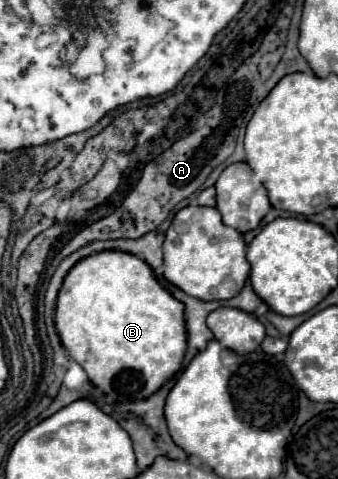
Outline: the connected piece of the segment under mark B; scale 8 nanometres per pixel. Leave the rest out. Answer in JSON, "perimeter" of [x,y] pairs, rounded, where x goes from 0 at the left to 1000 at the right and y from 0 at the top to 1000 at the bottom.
{"perimeter":[[[305,522],[234,543],[192,576],[169,622],[163,681],[192,731],[246,764],[263,793],[340,839],[388,839],[447,827],[536,772],[553,718],[541,643],[459,585],[429,543],[358,522]]]}

